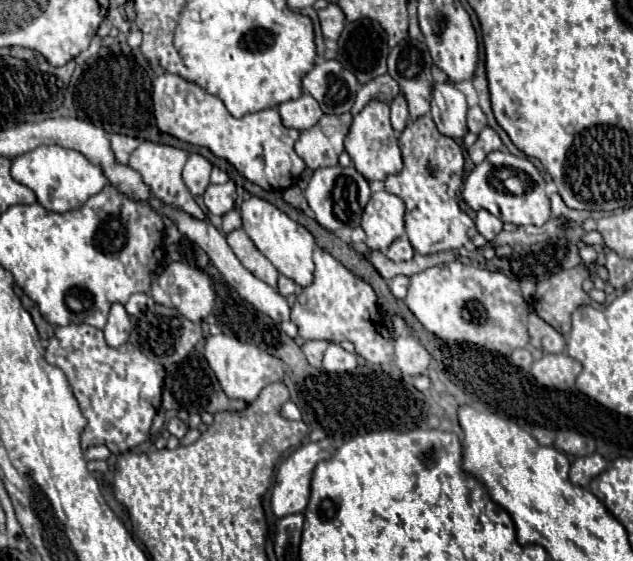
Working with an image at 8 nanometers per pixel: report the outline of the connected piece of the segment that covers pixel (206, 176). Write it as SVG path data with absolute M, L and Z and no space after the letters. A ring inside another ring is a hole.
M190 154L184 166L184 182L194 196L202 196L210 184L212 164L202 154Z

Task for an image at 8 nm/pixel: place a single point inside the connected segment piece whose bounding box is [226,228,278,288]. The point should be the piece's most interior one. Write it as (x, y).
(251, 258)

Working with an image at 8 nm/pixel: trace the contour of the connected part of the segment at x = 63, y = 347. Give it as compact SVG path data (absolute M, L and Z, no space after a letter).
M90 324L56 328L56 334L46 346L46 360L66 374L82 414L88 420L82 432L82 448L104 444L112 454L124 454L148 442L148 430L162 400L166 376L162 364L142 356L130 342L118 348L108 346L102 330Z

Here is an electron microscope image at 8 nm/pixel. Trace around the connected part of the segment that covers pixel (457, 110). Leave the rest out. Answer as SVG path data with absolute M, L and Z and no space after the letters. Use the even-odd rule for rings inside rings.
M434 84L432 92L432 120L442 136L464 138L466 126L466 96L454 84Z

